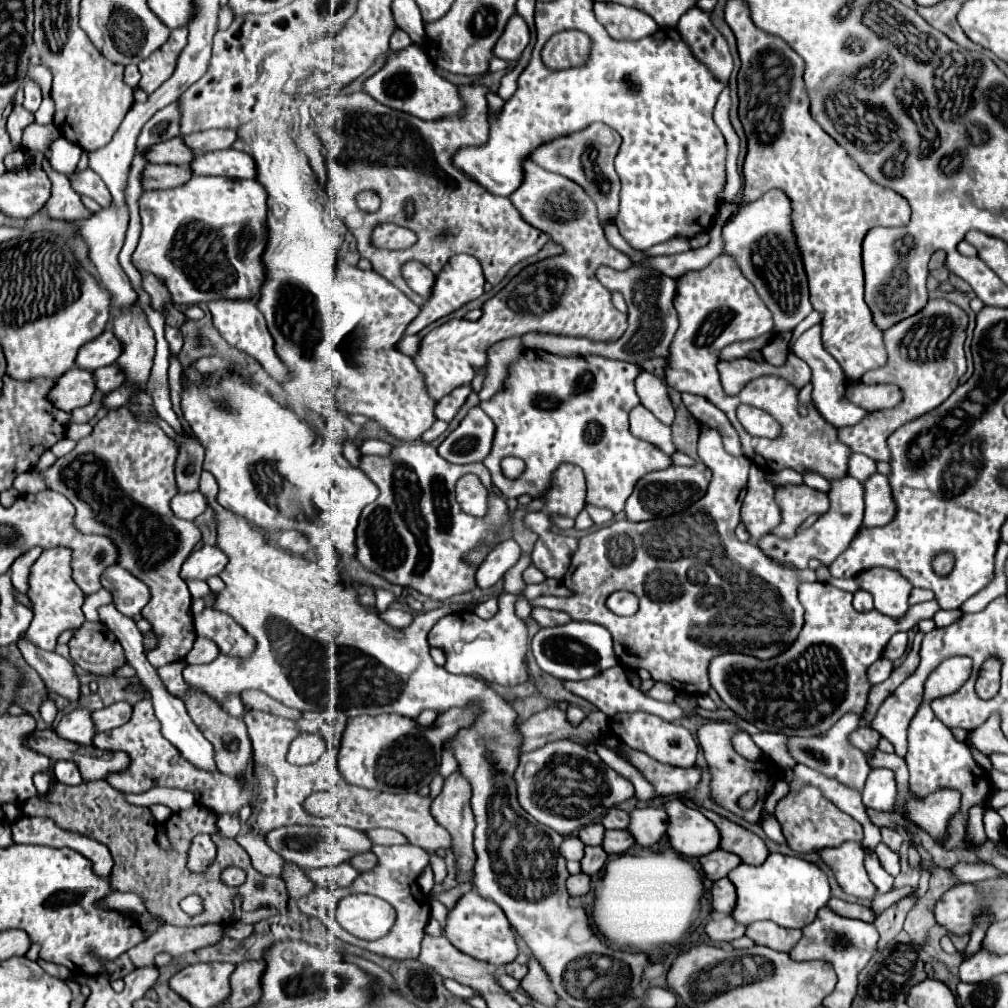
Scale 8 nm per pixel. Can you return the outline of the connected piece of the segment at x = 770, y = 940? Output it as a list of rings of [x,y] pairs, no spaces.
[[[756,921],[746,927],[746,935],[756,945],[766,945],[778,951],[790,951],[802,937],[802,931],[790,931],[786,927],[776,927],[770,921]]]

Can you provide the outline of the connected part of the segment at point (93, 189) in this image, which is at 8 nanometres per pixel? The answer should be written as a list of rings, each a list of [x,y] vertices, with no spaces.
[[[84,169],[82,173],[72,177],[72,189],[80,195],[92,197],[100,207],[110,207],[112,205],[110,191],[102,183],[102,179],[98,175],[94,175],[94,171],[90,171],[90,169]]]

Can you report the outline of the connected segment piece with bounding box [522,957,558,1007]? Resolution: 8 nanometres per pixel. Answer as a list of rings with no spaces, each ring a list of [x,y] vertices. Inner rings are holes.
[[[530,957],[528,975],[522,979],[522,987],[526,989],[526,993],[528,993],[532,999],[536,999],[536,1001],[540,1001],[540,1003],[544,1003],[544,1005],[554,1007],[556,1001],[558,1001],[556,993],[554,993],[552,987],[550,987],[550,981],[546,979],[546,971],[542,971],[540,963],[534,961],[534,957]]]

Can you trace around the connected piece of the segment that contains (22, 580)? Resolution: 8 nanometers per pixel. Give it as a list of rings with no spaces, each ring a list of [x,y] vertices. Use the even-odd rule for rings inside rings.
[[[34,547],[30,549],[26,555],[22,555],[12,567],[10,567],[10,575],[12,575],[12,583],[16,587],[18,593],[26,595],[28,593],[28,575],[30,575],[30,567],[34,565],[34,561],[40,557],[42,549]]]

